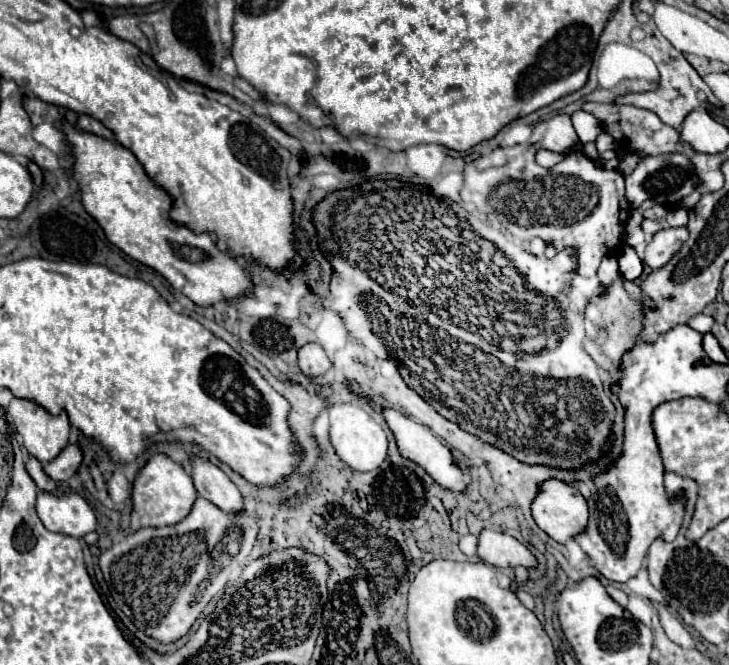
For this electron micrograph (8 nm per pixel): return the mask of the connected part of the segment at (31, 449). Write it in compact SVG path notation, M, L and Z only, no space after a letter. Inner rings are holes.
M14 397L8 407L8 419L22 435L22 445L28 453L42 463L52 461L68 445L70 423L66 413L54 417L38 403Z

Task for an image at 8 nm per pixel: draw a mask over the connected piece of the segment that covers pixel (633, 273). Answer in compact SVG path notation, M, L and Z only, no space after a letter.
M622 245L620 253L618 253L618 263L620 263L620 271L624 273L624 277L628 281L636 281L642 275L644 265L630 245Z

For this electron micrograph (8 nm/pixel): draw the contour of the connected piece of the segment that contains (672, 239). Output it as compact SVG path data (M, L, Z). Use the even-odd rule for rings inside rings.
M678 227L678 229L662 229L654 235L652 243L646 249L644 263L652 269L662 269L684 245L688 239L688 229Z

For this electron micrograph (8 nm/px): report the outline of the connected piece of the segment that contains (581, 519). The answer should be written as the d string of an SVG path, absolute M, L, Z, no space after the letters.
M556 479L540 487L540 493L532 501L532 515L538 527L558 543L574 539L588 525L586 499L574 485Z

